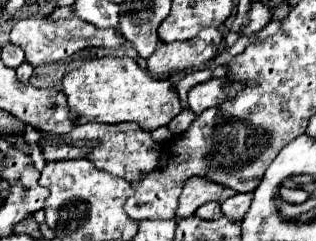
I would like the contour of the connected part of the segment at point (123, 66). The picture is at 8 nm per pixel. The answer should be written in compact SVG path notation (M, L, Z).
M93 58L77 70L63 76L63 92L69 100L69 118L75 124L85 122L137 122L143 130L167 126L181 112L181 102L175 88L167 80L159 80L137 66L133 58Z

